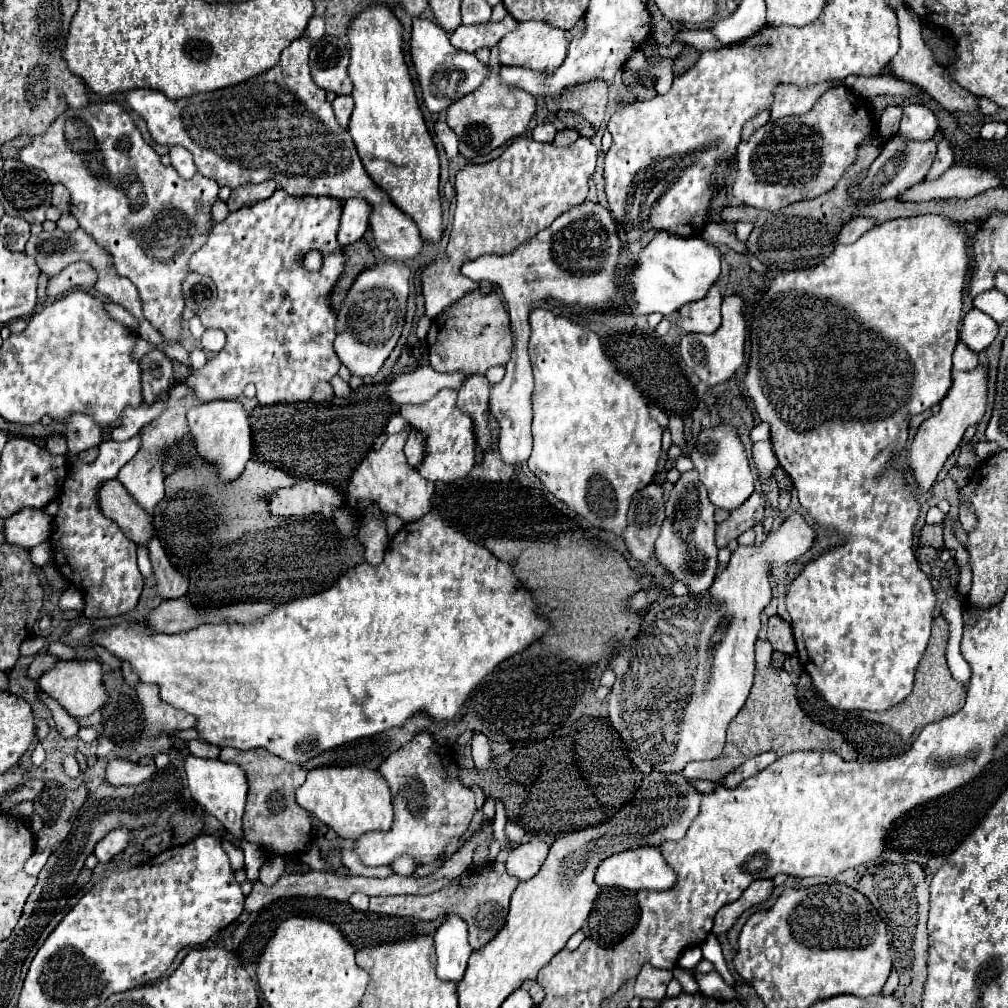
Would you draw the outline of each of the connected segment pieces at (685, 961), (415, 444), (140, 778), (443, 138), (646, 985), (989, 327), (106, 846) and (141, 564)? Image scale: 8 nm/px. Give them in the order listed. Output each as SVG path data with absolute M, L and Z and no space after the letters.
M694 946L694 948L688 948L682 956L680 956L680 960L678 960L678 964L682 966L682 968L686 968L686 970L692 970L698 962L702 960L702 952L700 952L700 946Z
M412 430L408 434L406 446L404 446L404 454L406 454L406 460L408 460L408 464L412 468L416 468L422 462L422 456L424 456L424 440L420 438L420 434L416 430Z
M112 760L106 771L106 781L112 786L122 786L122 784L140 784L148 780L156 772L154 764L140 766L132 764L128 760Z
M436 122L434 124L434 134L440 140L440 144L444 146L448 158L458 156L458 138L456 138L456 134L452 132L452 128L446 122Z
M644 964L640 968L640 974L636 976L634 984L634 994L638 998L652 998L652 1000L662 1000L666 996L666 986L672 980L670 970L658 970L650 964Z
M972 308L962 320L960 342L966 344L972 352L982 352L996 338L996 334L998 334L998 324L982 310Z
M116 828L116 830L110 830L98 844L96 844L96 858L100 862L108 862L112 860L116 854L120 854L134 838L134 830L130 828Z
M138 546L138 568L142 572L144 578L154 578L154 570L152 570L152 564L150 564L150 558L146 554L144 548Z

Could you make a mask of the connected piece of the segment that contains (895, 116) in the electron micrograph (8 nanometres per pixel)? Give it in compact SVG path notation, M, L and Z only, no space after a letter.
M888 106L888 108L882 112L880 122L878 122L880 134L886 136L886 138L892 138L892 136L898 132L900 118L902 118L902 108L900 108L900 106Z

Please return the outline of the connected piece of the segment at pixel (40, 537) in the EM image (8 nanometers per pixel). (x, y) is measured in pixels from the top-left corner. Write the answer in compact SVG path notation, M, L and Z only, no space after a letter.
M24 508L12 514L4 522L4 536L8 544L16 544L22 548L34 548L40 542L48 540L50 526L52 526L52 518L44 512L44 508L40 510Z

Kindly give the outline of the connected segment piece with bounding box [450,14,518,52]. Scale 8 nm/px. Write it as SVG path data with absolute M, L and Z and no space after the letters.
M508 14L502 22L484 22L476 26L460 26L452 36L450 42L454 48L464 52L476 52L478 48L492 48L500 42L502 36L506 36L512 28L516 28L518 22Z

